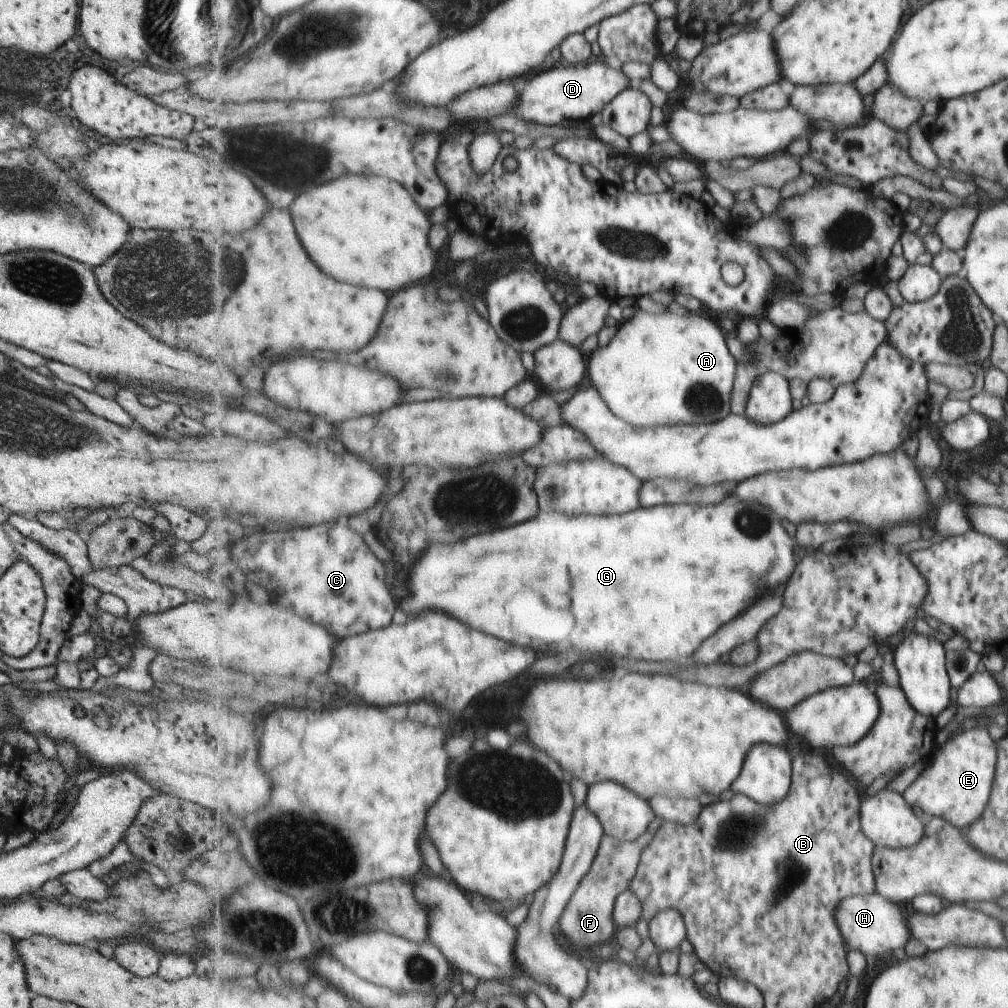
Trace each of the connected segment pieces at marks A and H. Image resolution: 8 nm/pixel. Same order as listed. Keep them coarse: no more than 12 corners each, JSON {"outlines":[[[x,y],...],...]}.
{"outlines":[[[704,310],[639,311],[588,376],[635,426],[731,414],[737,362]],[[877,893],[840,904],[849,949],[883,956],[911,935],[906,911]]]}

